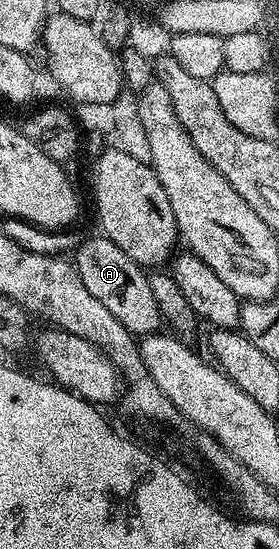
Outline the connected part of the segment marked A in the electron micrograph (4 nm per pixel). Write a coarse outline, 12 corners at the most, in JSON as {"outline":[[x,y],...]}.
{"outline":[[95,235],[72,257],[131,335],[163,320],[147,270]]}

